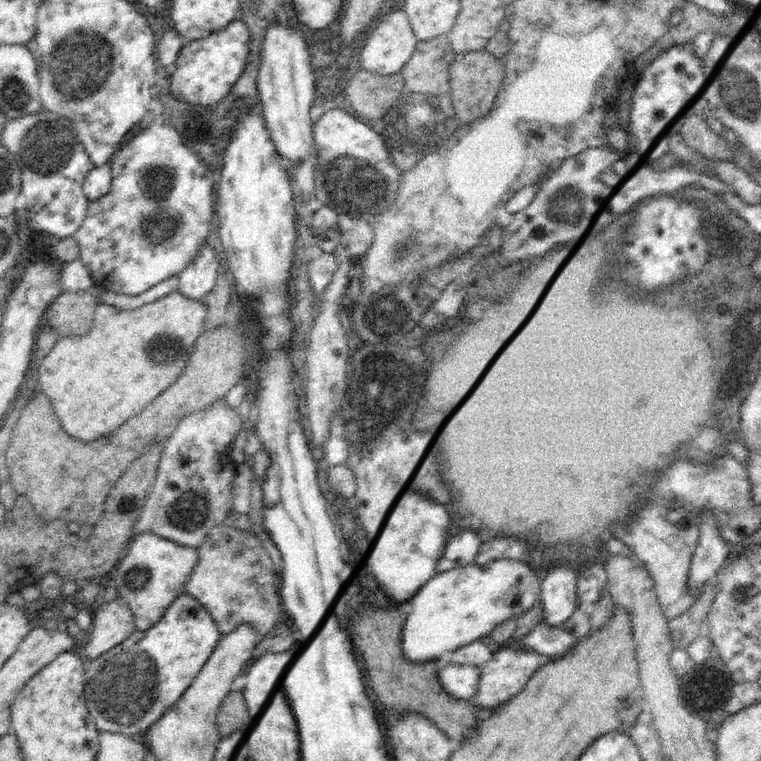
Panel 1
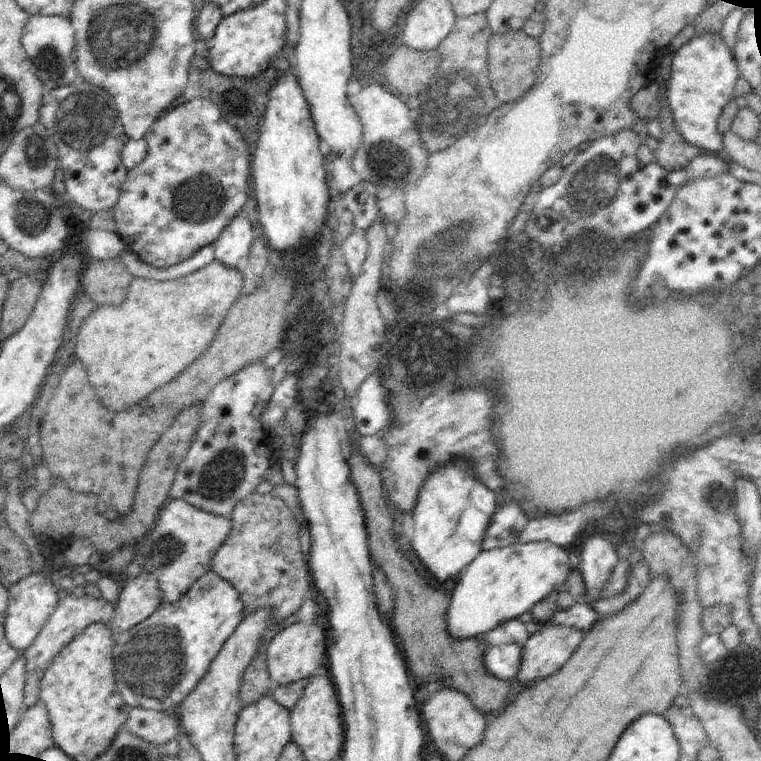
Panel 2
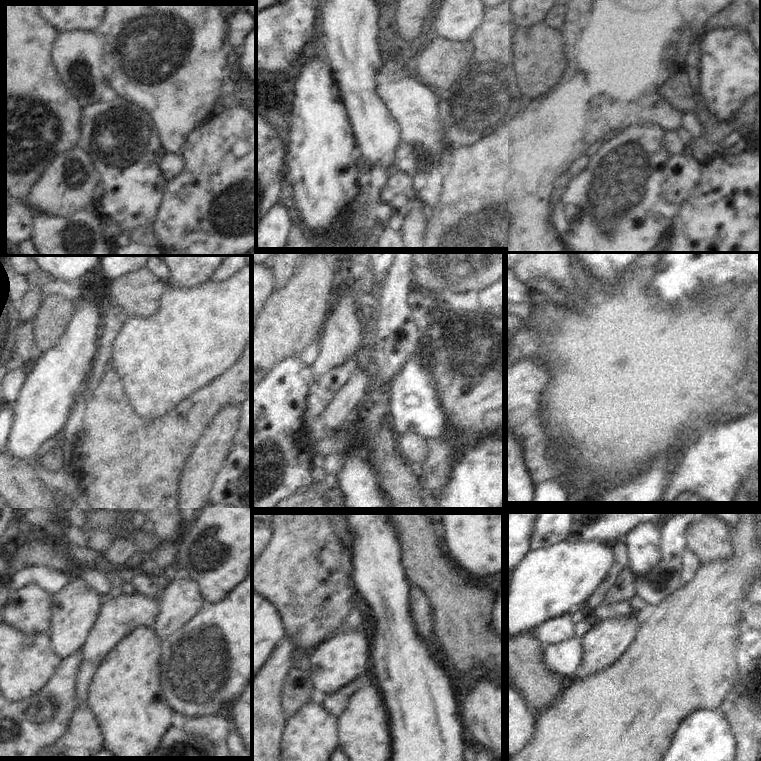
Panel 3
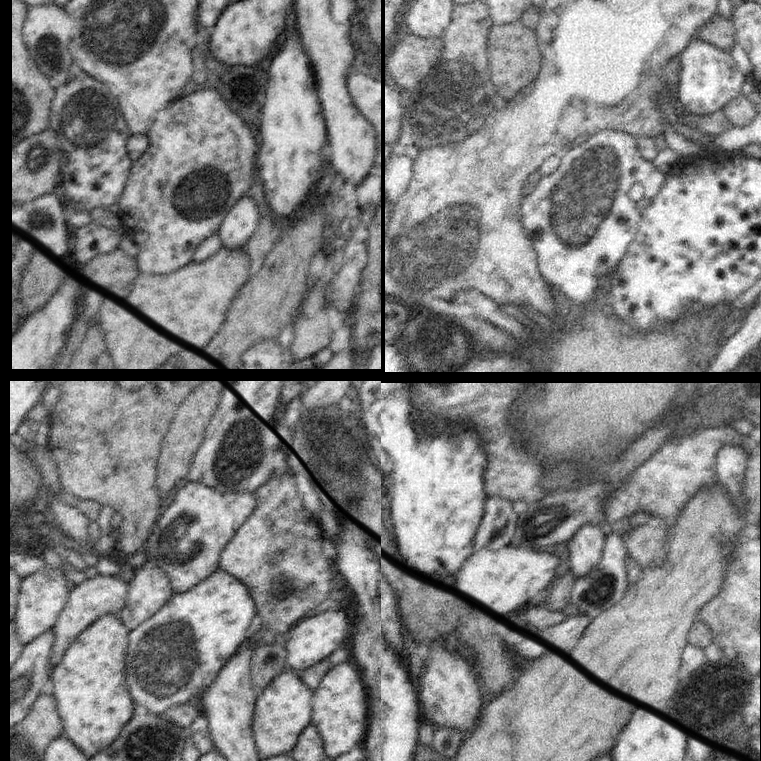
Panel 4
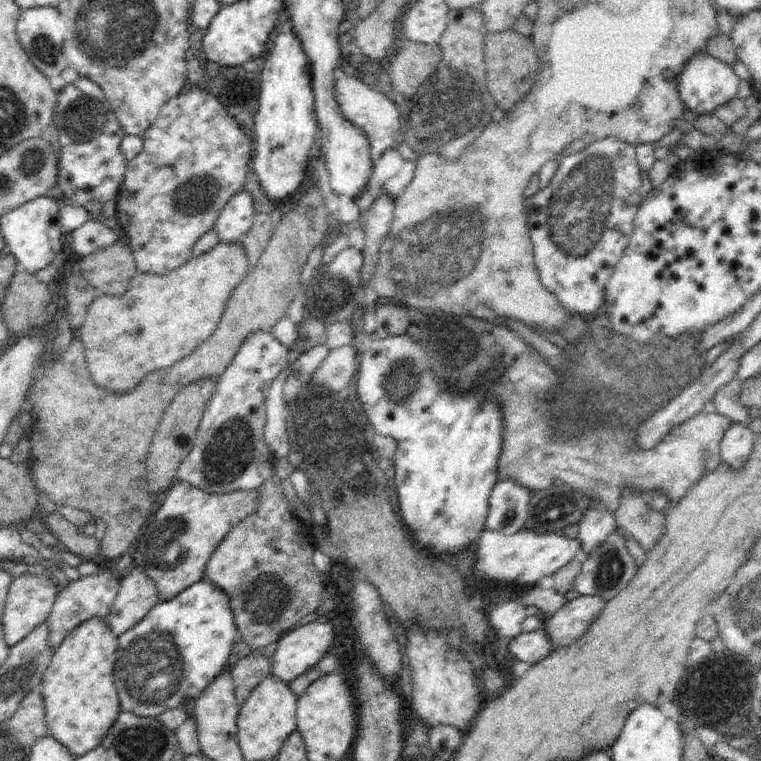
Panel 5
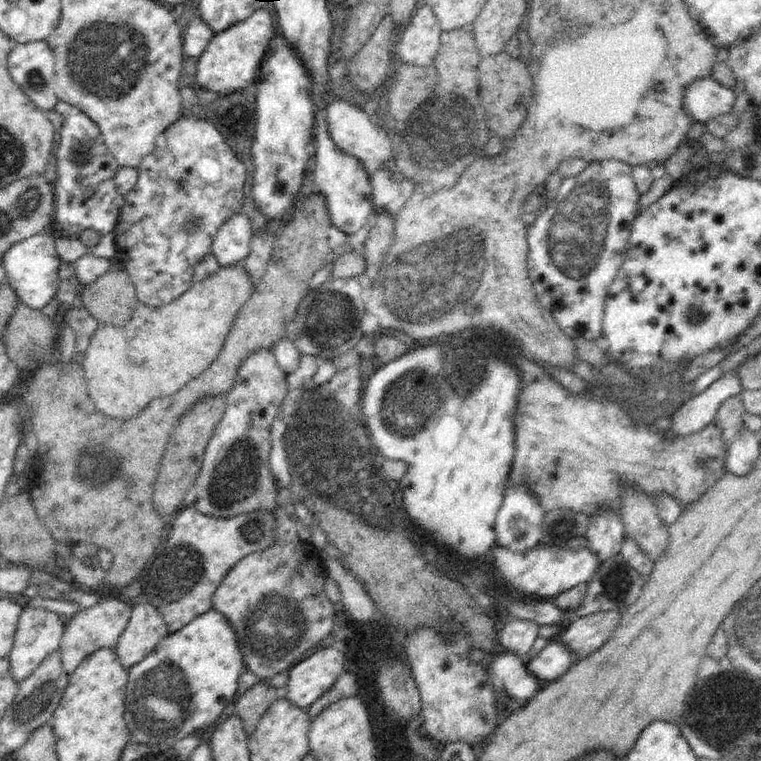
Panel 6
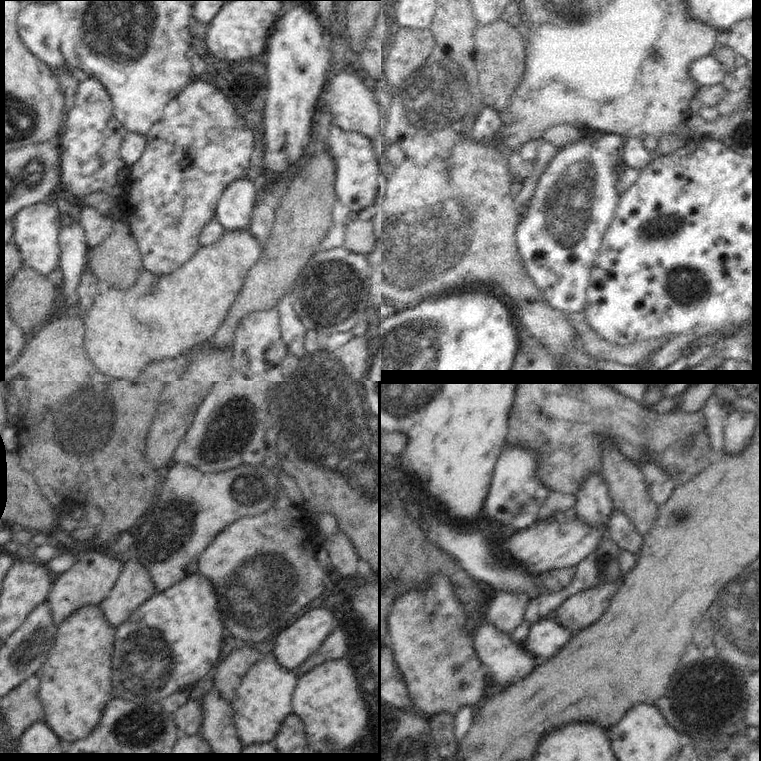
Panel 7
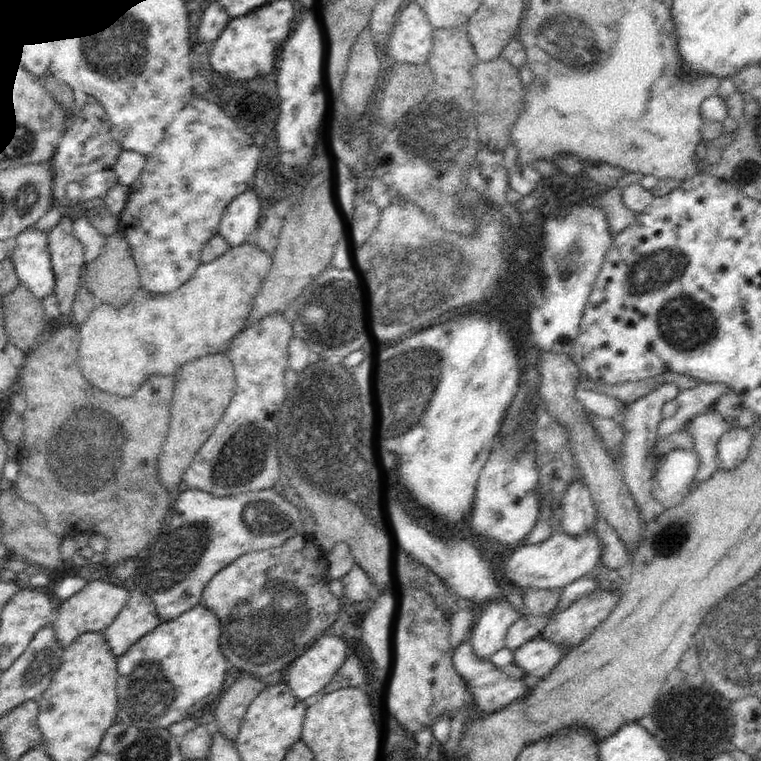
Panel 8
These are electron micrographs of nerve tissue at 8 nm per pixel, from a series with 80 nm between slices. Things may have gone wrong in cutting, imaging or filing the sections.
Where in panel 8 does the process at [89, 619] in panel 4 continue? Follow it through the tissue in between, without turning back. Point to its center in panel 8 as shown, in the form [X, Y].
[92, 610]

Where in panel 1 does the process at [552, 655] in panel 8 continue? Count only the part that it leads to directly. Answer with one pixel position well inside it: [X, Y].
[461, 681]

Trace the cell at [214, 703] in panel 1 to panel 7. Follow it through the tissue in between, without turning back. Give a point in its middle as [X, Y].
[218, 728]

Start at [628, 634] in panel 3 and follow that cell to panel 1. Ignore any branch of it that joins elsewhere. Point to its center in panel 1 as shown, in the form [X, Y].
[508, 671]

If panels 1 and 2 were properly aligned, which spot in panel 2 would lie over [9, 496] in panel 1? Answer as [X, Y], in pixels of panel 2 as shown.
[42, 469]

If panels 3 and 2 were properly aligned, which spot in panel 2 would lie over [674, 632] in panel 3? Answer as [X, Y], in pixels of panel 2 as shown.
[624, 634]

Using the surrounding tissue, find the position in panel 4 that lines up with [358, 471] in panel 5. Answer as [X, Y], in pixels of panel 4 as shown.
[363, 476]

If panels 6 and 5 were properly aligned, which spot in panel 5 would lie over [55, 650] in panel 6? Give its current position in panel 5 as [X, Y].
[45, 615]

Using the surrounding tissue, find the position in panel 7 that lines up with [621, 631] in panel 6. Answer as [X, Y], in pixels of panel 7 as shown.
[608, 615]

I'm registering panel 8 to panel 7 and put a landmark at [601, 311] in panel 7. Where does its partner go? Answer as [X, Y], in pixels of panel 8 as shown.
[598, 349]

